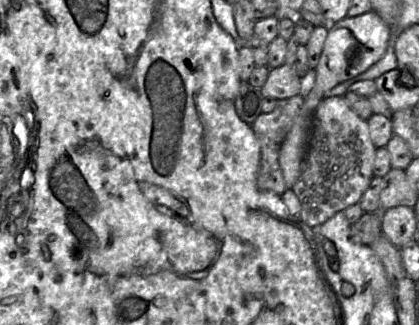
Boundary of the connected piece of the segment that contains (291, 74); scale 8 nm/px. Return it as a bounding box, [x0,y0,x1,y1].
[260,64,301,100]

